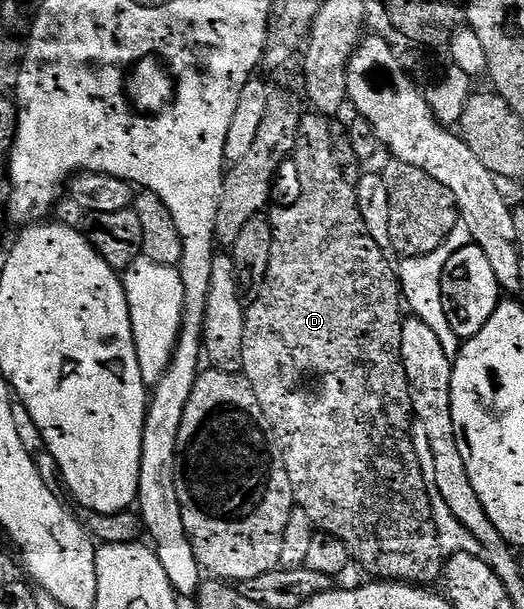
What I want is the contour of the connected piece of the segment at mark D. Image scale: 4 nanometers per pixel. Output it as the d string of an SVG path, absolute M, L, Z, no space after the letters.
M313 112L303 113L300 120L300 132L296 140L296 148L292 155L292 166L298 169L298 199L291 204L287 210L282 210L278 215L273 215L272 221L274 224L274 239L272 240L272 252L270 253L270 263L268 264L268 276L264 280L261 290L257 291L254 303L249 303L246 311L246 323L244 324L244 364L242 365L242 374L252 384L252 392L256 392L256 400L260 400L260 408L264 412L266 421L272 431L273 437L276 439L279 454L284 460L284 468L288 472L288 480L292 480L292 492L294 493L294 501L297 509L308 512L308 520L312 520L312 524L323 534L331 534L340 540L344 540L344 544L348 548L351 559L355 563L358 562L364 569L378 580L385 580L388 582L404 582L407 584L417 584L423 588L429 587L430 582L434 582L443 577L444 574L444 555L440 544L438 543L438 529L434 523L434 513L432 512L432 504L430 503L430 493L426 487L428 481L427 471L420 464L420 460L416 456L416 448L414 447L414 439L416 437L416 419L414 416L414 409L412 408L412 396L410 395L410 385L408 384L408 376L404 372L404 360L400 352L400 336L402 335L402 324L404 321L404 299L402 297L402 288L398 280L395 267L390 267L390 262L386 259L387 251L380 244L376 244L376 240L372 240L372 236L368 236L368 228L364 224L364 216L360 216L360 204L358 203L358 192L355 187L348 184L348 180L344 180L344 176L340 176L340 168L336 168L336 159L332 157L332 140L335 136L335 131L330 130L331 119L321 114Z

